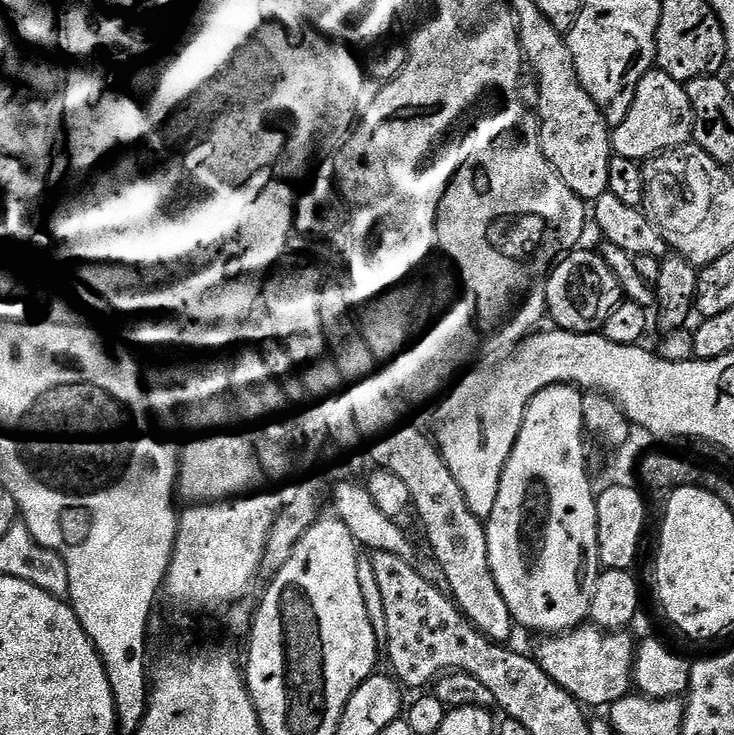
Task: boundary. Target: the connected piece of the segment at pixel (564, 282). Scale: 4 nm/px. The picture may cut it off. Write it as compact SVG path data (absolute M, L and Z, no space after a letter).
M573 250L548 274L544 287L548 316L562 332L600 332L616 308L625 299L614 270L599 251Z

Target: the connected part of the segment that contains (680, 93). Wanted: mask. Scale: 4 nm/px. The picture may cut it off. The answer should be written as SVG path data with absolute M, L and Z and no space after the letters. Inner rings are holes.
M648 72L642 82L638 82L630 114L626 114L623 122L615 125L611 133L613 153L637 162L647 162L654 156L683 149L693 139L692 107L687 87L665 72Z

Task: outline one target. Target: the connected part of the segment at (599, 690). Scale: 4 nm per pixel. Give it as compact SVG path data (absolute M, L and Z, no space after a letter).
M581 626L570 632L549 635L534 651L536 663L569 692L581 705L589 709L607 709L633 691L632 666L636 663L637 645L632 644L627 631L606 632L595 626Z

